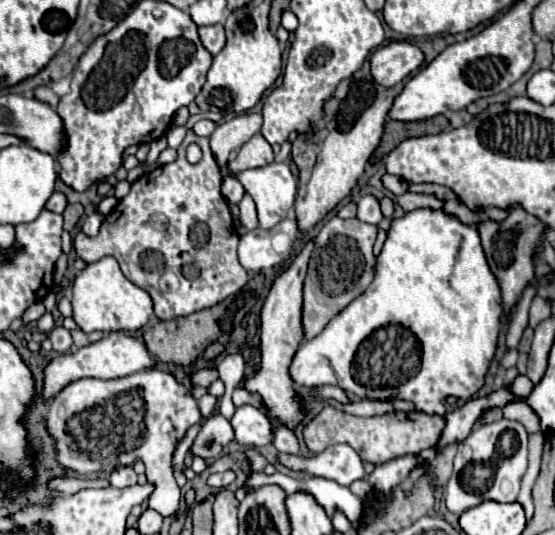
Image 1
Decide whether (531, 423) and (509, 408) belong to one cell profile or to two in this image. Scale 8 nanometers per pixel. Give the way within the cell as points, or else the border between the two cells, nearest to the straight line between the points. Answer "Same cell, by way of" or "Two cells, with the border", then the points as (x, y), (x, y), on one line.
Same cell, by way of (522, 411)

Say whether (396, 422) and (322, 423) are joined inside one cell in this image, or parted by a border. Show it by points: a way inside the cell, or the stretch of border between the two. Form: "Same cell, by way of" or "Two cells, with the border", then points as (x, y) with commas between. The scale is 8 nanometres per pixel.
Same cell, by way of (359, 427)

